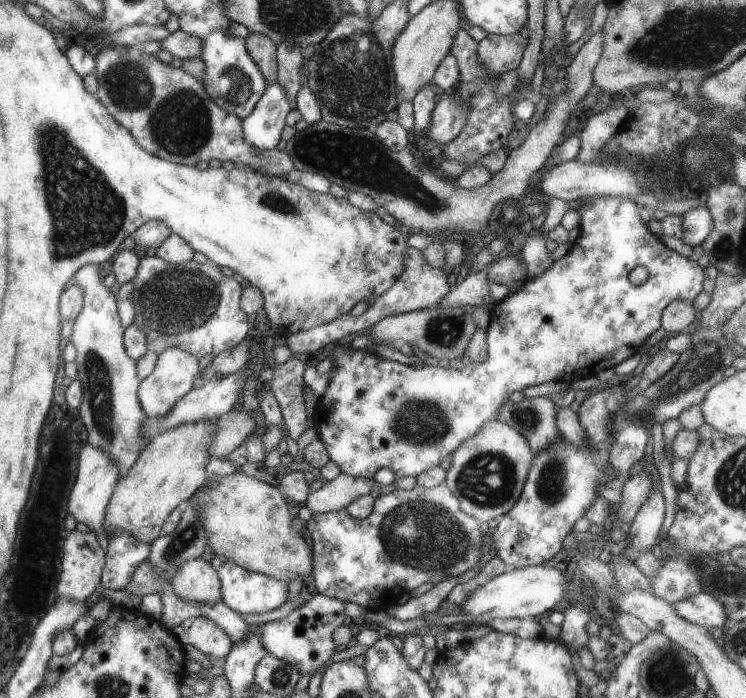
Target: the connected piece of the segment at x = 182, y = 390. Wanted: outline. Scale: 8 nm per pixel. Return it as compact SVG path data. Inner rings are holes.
M175 347L162 350L157 355L153 370L138 384L137 400L146 416L151 418L165 416L174 402L192 389L199 370L197 359L193 355Z

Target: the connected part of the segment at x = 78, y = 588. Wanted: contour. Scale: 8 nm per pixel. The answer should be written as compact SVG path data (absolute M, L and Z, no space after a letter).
M68 531L62 544L60 575L56 584L56 593L60 597L85 601L100 586L100 576L104 567L104 548L98 543L93 531Z

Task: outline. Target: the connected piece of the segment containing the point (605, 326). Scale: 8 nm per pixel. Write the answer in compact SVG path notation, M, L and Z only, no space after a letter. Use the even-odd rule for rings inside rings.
M587 197L583 199L586 202L577 208L580 216L580 223L578 224L579 234L574 242L571 243L569 250L561 258L553 261L544 271L541 271L539 276L523 280L519 289L508 293L505 298L492 304L486 318L486 325L484 326L488 348L485 362L477 364L461 361L460 363L451 364L446 367L423 366L422 368L413 368L400 364L397 361L391 361L379 356L375 357L368 349L351 349L347 344L335 344L334 351L332 352L330 378L325 391L318 399L312 419L317 431L317 437L325 447L328 457L337 464L341 473L352 477L371 479L376 470L379 470L381 467L387 467L395 474L395 478L404 476L416 477L420 472L439 465L444 456L454 451L466 438L473 436L486 420L495 419L494 412L507 399L507 394L521 391L525 387L538 385L547 381L577 380L585 376L596 375L603 368L614 367L622 360L633 356L643 346L648 336L660 327L660 316L667 304L675 299L692 300L702 289L701 282L703 282L704 274L701 266L697 261L690 260L689 257L685 257L667 248L659 237L653 235L647 229L646 223L639 217L637 213L639 206L633 201L625 197ZM641 265L646 268L648 276L643 284L636 286L629 282L627 274L635 266Z

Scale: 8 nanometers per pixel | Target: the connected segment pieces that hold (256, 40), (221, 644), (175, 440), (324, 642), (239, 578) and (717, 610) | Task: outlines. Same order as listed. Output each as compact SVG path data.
M255 31L249 33L243 40L247 54L257 65L267 84L273 84L277 70L276 44L269 37Z
M194 617L189 628L182 629L180 625L171 628L172 633L183 644L189 644L213 658L223 658L232 647L232 640L225 631L212 620Z
M201 419L194 423L180 424L165 432L155 435L139 451L137 460L122 479L115 483L113 494L107 501L104 514L104 533L109 536L115 529L123 529L134 536L135 540L150 544L160 535L160 528L169 513L175 507L182 507L186 500L193 495L199 487L205 484L205 465L209 462L208 446L212 439L214 426L211 420Z
M315 593L283 618L259 626L260 641L267 654L294 666L301 675L310 676L331 658L335 644L332 634L346 618L343 601Z
M214 554L209 564L213 570L216 570L220 580L220 600L236 613L263 614L263 612L269 612L279 607L287 600L288 584L284 580L245 570L243 567L233 564L233 561L221 556L221 554Z
M703 591L677 601L671 606L681 618L706 629L724 628L728 624L723 604L717 598Z

